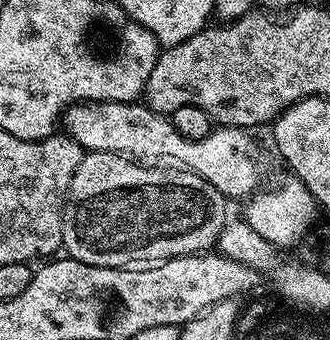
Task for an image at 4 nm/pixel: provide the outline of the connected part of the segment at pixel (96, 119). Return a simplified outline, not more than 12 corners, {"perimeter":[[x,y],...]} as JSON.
{"perimeter":[[69,104],[62,129],[86,151],[181,161],[229,199],[257,192],[240,127],[187,141],[147,104]]}

